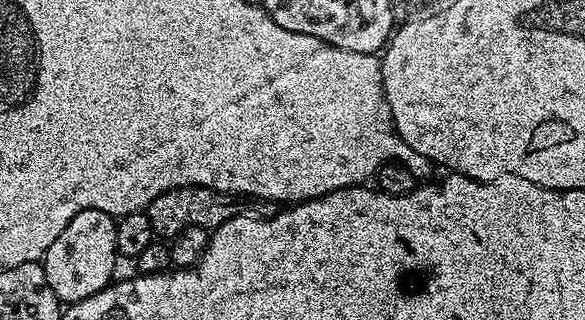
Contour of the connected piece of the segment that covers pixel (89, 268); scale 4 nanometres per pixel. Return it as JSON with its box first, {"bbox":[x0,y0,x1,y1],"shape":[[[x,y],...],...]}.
{"bbox":[40,209,119,302],"shape":[[[85,209],[75,215],[56,235],[56,243],[48,247],[40,264],[48,279],[48,287],[58,296],[59,302],[83,301],[105,289],[115,280],[114,264],[119,264],[116,247],[116,220],[104,211]]]}

